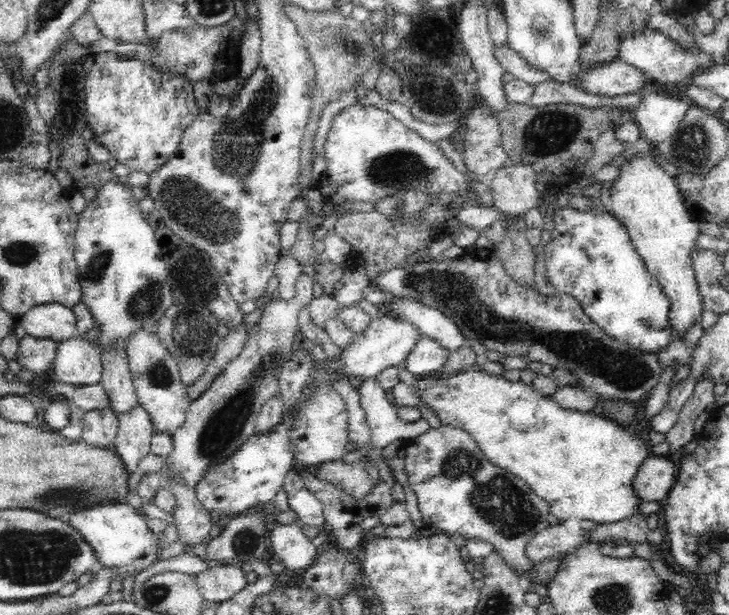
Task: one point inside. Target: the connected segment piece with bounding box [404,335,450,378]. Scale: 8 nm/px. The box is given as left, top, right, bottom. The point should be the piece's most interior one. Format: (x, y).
(428, 356)

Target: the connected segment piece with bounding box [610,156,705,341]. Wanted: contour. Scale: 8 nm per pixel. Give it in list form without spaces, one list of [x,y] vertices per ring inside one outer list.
[[[638,156],[620,166],[620,176],[612,182],[611,200],[611,214],[624,223],[647,271],[661,284],[668,299],[669,336],[672,341],[686,338],[688,330],[701,321],[705,309],[692,265],[692,250],[701,233],[698,222],[688,213],[673,178],[664,171],[661,161],[647,156]]]

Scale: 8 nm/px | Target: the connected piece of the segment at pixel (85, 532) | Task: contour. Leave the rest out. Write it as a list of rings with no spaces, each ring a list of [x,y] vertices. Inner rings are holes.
[[[124,501],[119,504],[104,504],[102,508],[76,514],[72,516],[70,524],[92,547],[97,568],[112,573],[112,582],[123,582],[126,578],[144,573],[144,570],[165,560],[161,554],[163,540],[160,535],[150,529],[144,517],[143,512],[133,509]]]

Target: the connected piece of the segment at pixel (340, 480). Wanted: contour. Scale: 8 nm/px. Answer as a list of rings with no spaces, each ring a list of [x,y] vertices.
[[[342,458],[325,462],[309,470],[313,471],[314,478],[341,488],[349,495],[358,498],[366,496],[373,487],[370,476],[366,473],[364,467],[362,467],[361,461],[350,464],[346,463]]]

